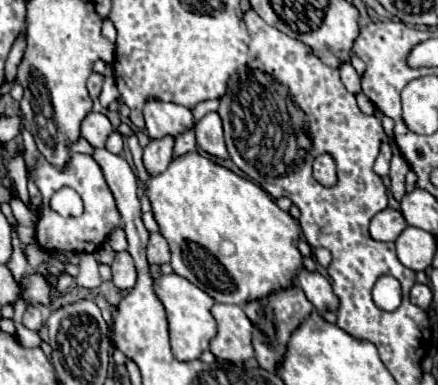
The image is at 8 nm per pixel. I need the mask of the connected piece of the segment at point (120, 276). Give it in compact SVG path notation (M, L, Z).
M122 251L122 253L116 253L116 259L112 263L112 283L118 287L118 289L132 289L134 283L136 283L136 267L134 267L134 261L130 257L128 251Z

